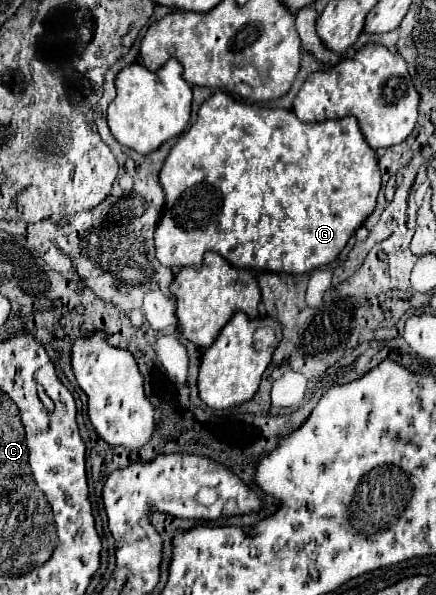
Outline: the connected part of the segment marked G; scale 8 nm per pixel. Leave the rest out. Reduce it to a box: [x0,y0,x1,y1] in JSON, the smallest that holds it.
[154,92,382,274]

